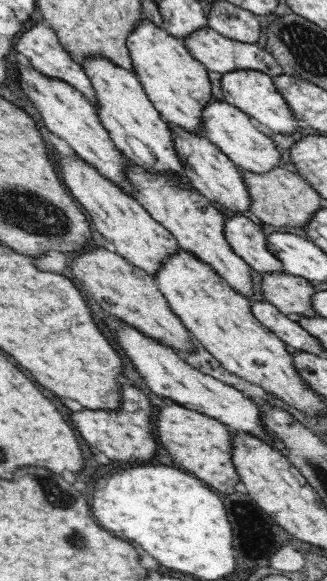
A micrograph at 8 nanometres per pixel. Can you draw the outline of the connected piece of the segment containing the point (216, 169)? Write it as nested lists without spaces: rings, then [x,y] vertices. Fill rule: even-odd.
[[[168,123],[168,127],[172,132],[176,155],[183,162],[185,173],[187,173],[185,177],[192,182],[192,186],[210,201],[213,200],[223,204],[223,206],[235,212],[248,213],[251,199],[249,198],[249,191],[243,182],[243,177],[239,173],[240,168],[205,135],[185,131],[185,129],[173,123]]]

